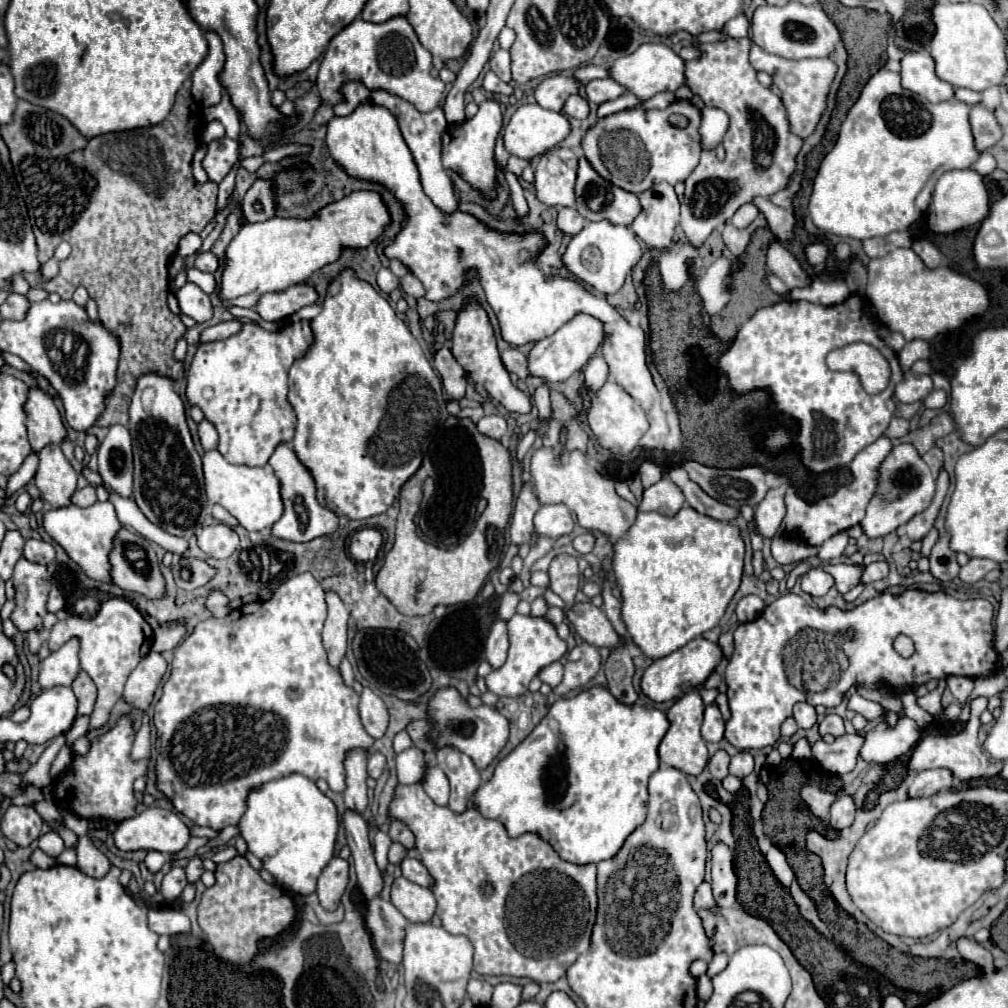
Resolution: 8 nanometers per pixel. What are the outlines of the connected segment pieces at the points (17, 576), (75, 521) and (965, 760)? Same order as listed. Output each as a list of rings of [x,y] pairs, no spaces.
[[[21,558],[13,572],[15,586],[15,610],[11,620],[19,632],[43,630],[43,616],[47,614],[47,594],[49,594],[51,574],[45,566]]]
[[[95,502],[89,508],[79,508],[79,506],[61,506],[61,508],[49,508],[43,512],[43,528],[45,532],[63,546],[63,550],[69,554],[71,560],[75,560],[89,578],[101,580],[101,582],[111,582],[109,576],[109,550],[113,546],[113,538],[117,530],[121,528],[113,504],[107,502]]]
[[[977,698],[971,704],[971,718],[969,718],[961,732],[953,735],[949,733],[943,735],[928,734],[922,737],[917,742],[917,746],[913,748],[913,752],[911,752],[911,758],[907,762],[907,770],[919,772],[919,770],[931,770],[931,768],[947,768],[947,770],[951,770],[955,780],[973,780],[973,778],[981,778],[981,776],[995,776],[995,774],[999,774],[1003,764],[999,760],[993,760],[979,746],[980,716],[985,708],[987,708],[987,698]]]

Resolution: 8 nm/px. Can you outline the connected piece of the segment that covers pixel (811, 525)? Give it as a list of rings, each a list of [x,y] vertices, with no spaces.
[[[887,436],[877,438],[873,444],[865,446],[855,458],[853,458],[853,482],[847,486],[841,486],[835,494],[815,502],[815,504],[807,504],[805,500],[801,500],[793,488],[789,488],[785,492],[785,506],[787,506],[787,516],[783,518],[781,530],[787,536],[801,536],[805,538],[809,544],[813,546],[821,546],[825,540],[829,540],[831,536],[835,536],[837,532],[849,530],[851,526],[859,524],[863,520],[867,502],[873,498],[875,488],[877,488],[877,476],[879,476],[879,464],[883,462],[883,458],[889,454],[891,450],[891,440]]]

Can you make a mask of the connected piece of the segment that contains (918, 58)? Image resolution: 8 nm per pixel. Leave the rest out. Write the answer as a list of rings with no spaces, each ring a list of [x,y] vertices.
[[[923,48],[917,52],[905,52],[901,58],[901,86],[927,98],[929,102],[943,102],[955,96],[955,88],[935,74],[935,60]]]

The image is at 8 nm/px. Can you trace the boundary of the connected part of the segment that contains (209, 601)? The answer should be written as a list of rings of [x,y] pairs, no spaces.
[[[211,590],[205,598],[205,608],[211,612],[211,616],[215,618],[225,618],[231,614],[231,608],[229,608],[229,598],[221,592],[221,590]]]

